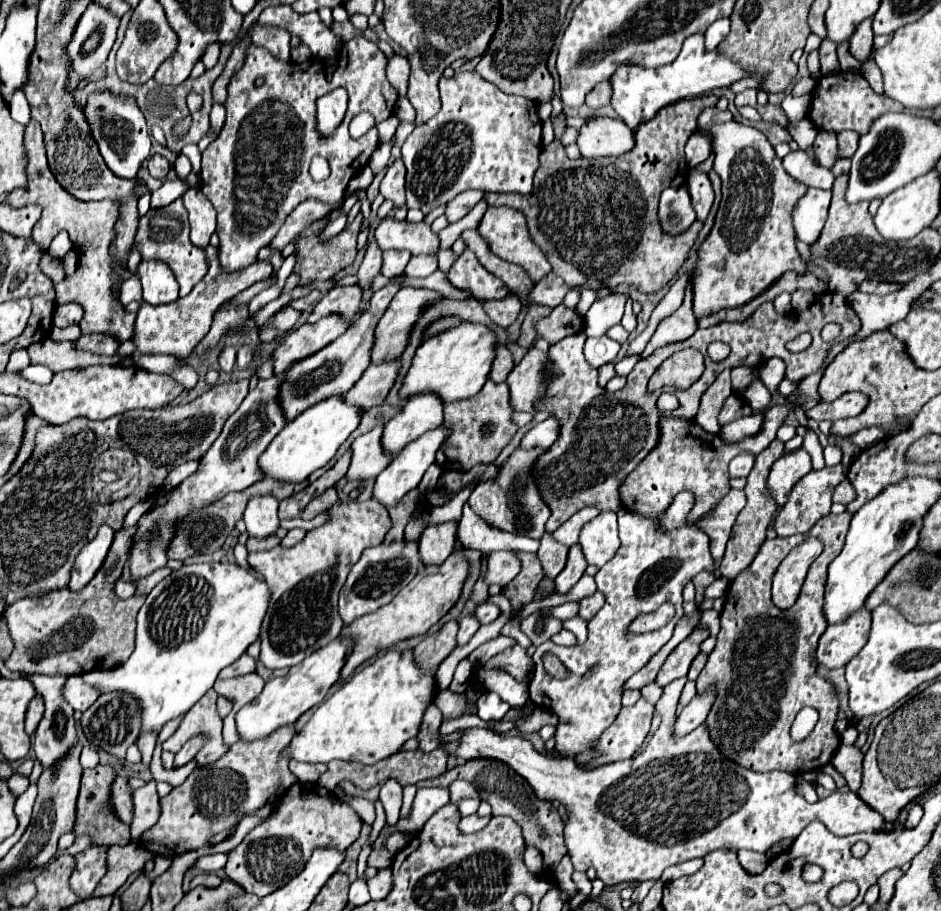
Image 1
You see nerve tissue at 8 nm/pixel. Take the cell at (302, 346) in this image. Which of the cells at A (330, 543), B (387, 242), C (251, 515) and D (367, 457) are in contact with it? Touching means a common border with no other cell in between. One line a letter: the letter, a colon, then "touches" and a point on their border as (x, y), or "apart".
A: apart
B: apart
C: apart
D: apart

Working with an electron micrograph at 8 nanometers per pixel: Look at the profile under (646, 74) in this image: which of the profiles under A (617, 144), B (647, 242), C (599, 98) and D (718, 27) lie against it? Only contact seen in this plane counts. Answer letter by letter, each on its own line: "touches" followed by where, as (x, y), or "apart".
A: touches (626, 124)
B: touches (664, 106)
C: touches (610, 91)
D: touches (705, 45)

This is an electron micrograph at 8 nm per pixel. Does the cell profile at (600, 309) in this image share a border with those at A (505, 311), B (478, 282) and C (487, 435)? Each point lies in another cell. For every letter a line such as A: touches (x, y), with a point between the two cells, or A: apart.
A: apart
B: apart
C: apart

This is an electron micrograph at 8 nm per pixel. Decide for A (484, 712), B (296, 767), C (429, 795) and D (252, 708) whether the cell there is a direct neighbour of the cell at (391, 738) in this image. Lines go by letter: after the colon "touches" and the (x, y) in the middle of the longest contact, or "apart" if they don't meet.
A: apart
B: touches (308, 762)
C: apart
D: touches (324, 698)

